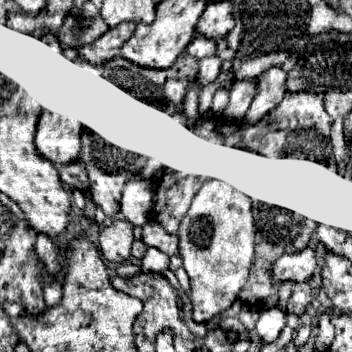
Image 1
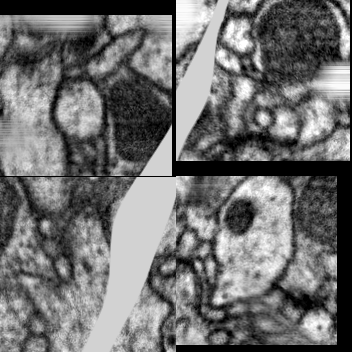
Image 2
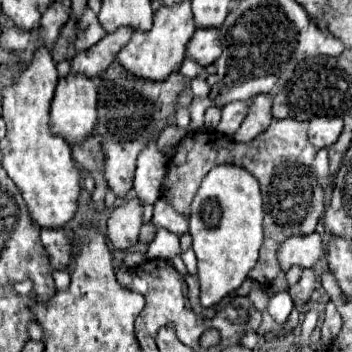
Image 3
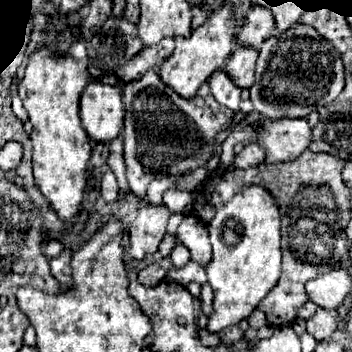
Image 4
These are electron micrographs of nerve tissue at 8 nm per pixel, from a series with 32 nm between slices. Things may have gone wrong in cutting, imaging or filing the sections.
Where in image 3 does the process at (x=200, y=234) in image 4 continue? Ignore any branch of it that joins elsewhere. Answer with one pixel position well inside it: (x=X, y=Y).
(x=165, y=217)

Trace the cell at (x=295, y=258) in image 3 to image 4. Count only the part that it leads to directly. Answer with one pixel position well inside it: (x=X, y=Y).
(x=329, y=292)

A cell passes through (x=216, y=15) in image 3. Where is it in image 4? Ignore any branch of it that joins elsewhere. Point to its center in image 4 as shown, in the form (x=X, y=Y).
(x=259, y=24)

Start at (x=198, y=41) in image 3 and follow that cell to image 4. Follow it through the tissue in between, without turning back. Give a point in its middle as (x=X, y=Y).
(x=242, y=66)

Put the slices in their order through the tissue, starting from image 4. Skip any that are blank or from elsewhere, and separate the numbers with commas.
4, 2, 1, 3

